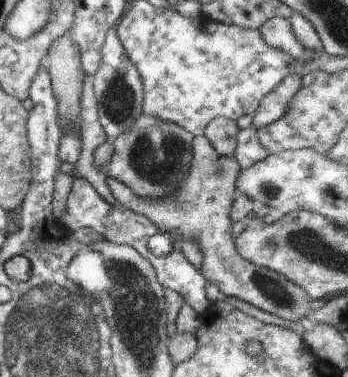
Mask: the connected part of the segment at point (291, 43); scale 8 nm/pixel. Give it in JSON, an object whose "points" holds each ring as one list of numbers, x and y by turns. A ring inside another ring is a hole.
{"points":[[274,16,266,20,259,28,261,36,267,44,278,48,294,60,308,60,313,55,304,49,304,46,293,34,288,18]]}

